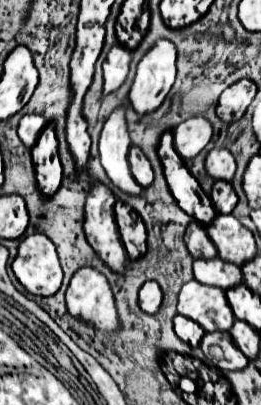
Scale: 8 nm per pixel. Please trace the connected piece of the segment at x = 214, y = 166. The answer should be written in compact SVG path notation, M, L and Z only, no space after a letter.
M213 148L207 154L205 170L215 180L229 182L233 178L233 174L235 174L235 158L233 158L233 154L227 148Z

